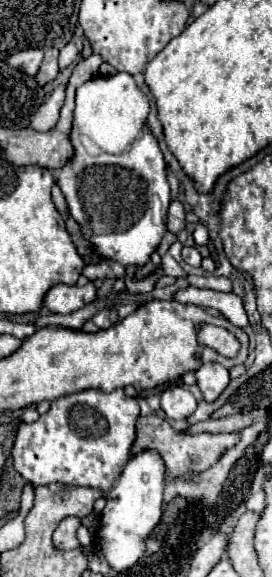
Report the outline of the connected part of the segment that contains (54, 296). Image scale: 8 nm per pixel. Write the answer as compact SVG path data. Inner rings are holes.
M88 282L86 286L68 286L68 284L56 284L48 290L44 298L44 306L56 314L72 314L80 310L82 306L96 300L96 286Z

